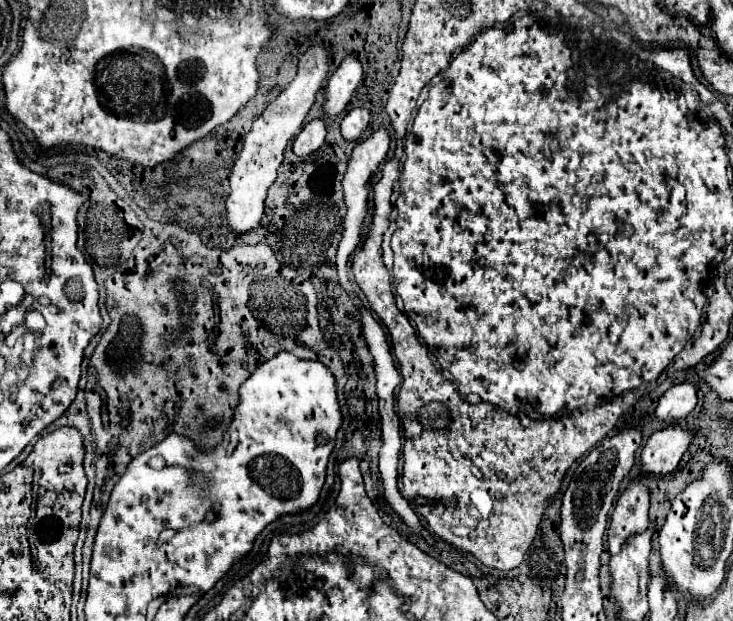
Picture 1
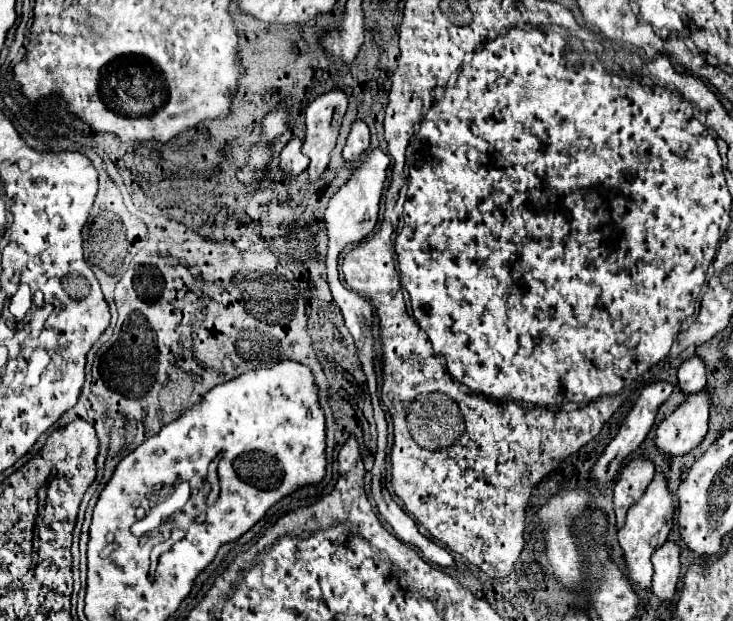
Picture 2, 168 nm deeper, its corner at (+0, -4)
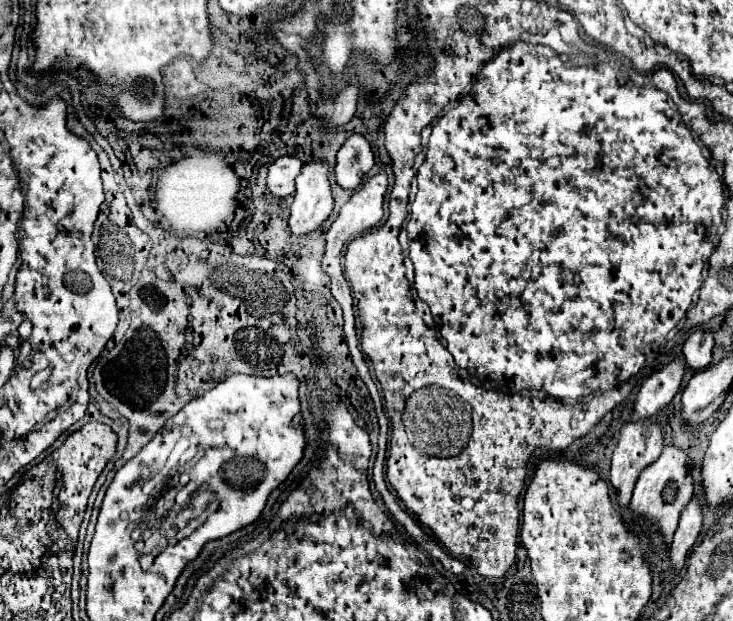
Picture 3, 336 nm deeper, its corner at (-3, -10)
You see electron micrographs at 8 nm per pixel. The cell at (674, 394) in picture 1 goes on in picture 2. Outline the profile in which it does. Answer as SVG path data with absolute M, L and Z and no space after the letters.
M693 356L689 360L685 360L677 372L677 388L689 396L689 394L697 394L705 388L707 380L705 380L705 364L701 358Z

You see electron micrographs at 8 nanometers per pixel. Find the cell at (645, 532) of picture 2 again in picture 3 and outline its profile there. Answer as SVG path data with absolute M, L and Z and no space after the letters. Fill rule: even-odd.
M666 446L660 454L660 458L650 464L640 476L638 476L638 482L634 486L634 496L632 496L632 502L630 502L630 510L634 510L634 514L638 518L646 518L646 520L652 520L652 522L658 522L666 542L672 540L672 534L676 532L676 526L678 526L678 520L680 520L680 512L684 508L684 504L688 504L690 496L694 492L694 480L692 480L692 474L690 474L690 464L688 464L688 454L676 446ZM666 482L674 482L678 486L678 496L672 504L666 504L662 500L662 490L666 486Z

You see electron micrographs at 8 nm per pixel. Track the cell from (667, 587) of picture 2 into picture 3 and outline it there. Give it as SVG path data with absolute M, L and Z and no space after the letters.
M694 494L684 506L678 530L674 532L674 542L670 546L670 560L674 568L682 568L688 550L698 542L702 532L702 494Z

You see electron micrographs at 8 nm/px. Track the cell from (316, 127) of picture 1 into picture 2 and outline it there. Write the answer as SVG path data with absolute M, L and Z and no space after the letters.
M293 138L287 142L287 146L279 154L279 166L289 174L299 174L307 168L307 156L303 154L303 140Z

